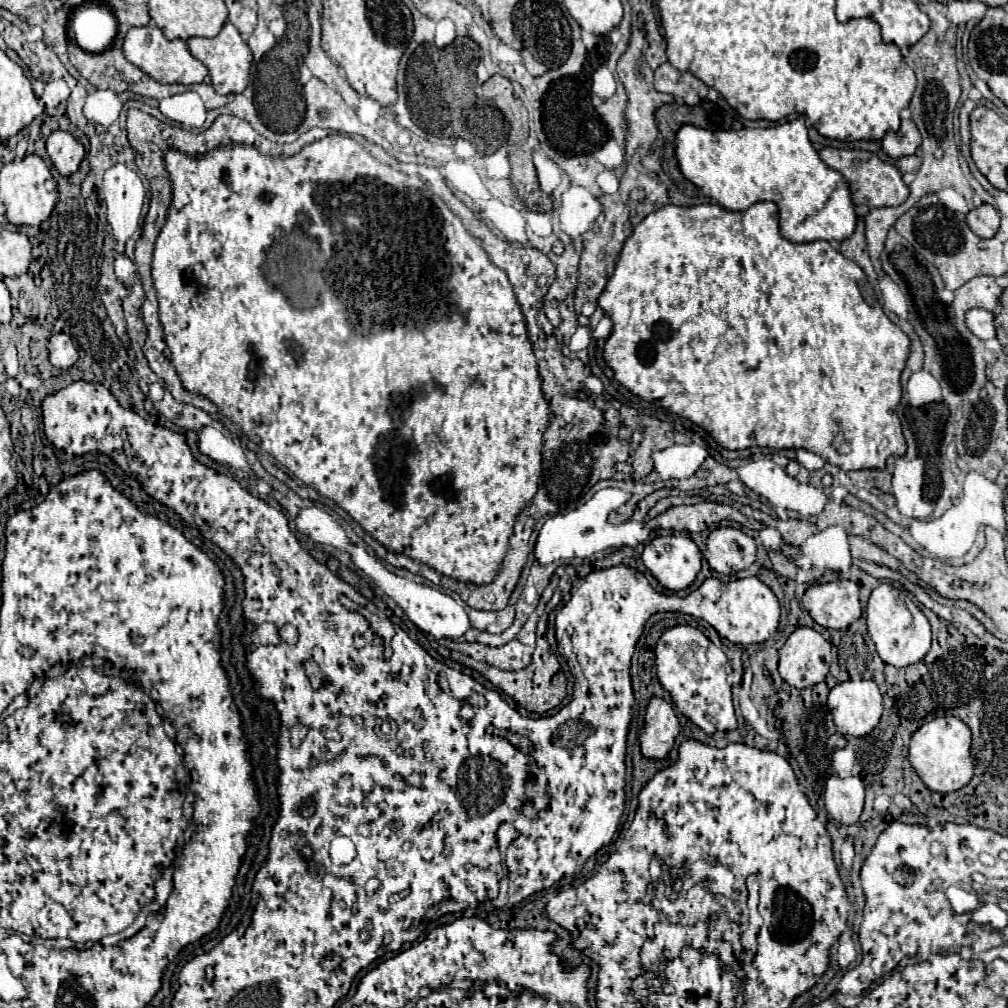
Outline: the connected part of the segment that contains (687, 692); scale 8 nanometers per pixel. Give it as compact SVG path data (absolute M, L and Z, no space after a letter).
M672 627L656 643L656 673L660 685L672 695L678 711L696 723L704 733L734 731L736 715L732 693L726 681L726 655L696 627Z

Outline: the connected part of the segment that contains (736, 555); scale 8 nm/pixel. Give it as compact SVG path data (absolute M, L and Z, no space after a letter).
M718 527L708 535L706 561L718 573L738 573L756 561L756 545L750 535L734 527Z

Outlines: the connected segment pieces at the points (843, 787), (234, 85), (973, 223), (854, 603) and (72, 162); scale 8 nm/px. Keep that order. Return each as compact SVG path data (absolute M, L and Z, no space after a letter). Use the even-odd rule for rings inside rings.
M832 775L826 781L824 805L834 821L842 825L854 825L860 819L864 805L864 783L860 777L842 779L838 775Z
M224 23L222 31L212 39L192 37L192 39L186 41L186 45L188 45L190 53L208 67L210 79L212 79L212 87L216 89L216 93L228 95L228 93L242 93L242 89L246 89L248 79L250 79L252 51L250 51L248 43L240 37L238 29L232 23Z
M980 205L966 215L968 227L982 239L990 239L1000 229L1000 215L992 205Z
M846 579L808 587L802 605L810 617L826 629L846 631L862 615L858 585Z
M54 131L46 141L46 151L64 177L76 173L84 159L84 145L68 131Z

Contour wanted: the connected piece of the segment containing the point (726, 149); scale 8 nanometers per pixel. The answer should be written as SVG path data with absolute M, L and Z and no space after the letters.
M804 119L782 123L776 127L740 129L740 131L706 131L694 125L684 125L676 133L676 157L682 175L692 181L704 195L716 199L728 211L744 211L758 201L772 201L780 211L780 233L792 243L810 241L844 241L856 229L856 213L850 195L850 185L842 173L830 169L812 147Z

